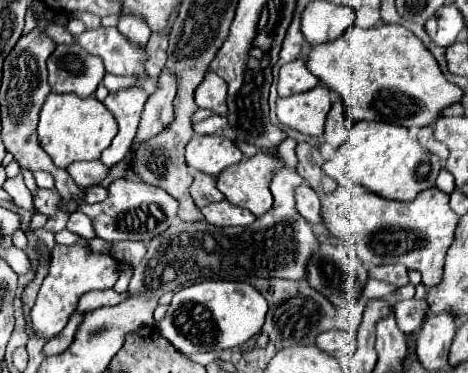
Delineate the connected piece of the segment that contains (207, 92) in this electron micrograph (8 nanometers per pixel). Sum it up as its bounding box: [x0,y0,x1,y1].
[196,71,226,115]

